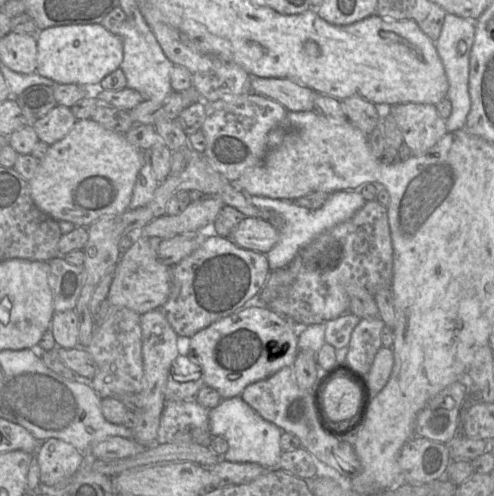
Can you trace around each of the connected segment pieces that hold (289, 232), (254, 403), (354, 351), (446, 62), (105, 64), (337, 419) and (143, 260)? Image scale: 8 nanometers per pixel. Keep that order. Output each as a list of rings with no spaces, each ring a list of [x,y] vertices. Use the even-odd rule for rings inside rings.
[[[347,190],[330,194],[330,197],[325,204],[317,210],[300,207],[294,200],[272,199],[249,194],[245,194],[245,197],[256,207],[266,210],[274,210],[274,214],[279,218],[279,220],[269,219],[278,232],[277,243],[265,254],[270,271],[282,268],[291,263],[303,248],[313,242],[328,229],[350,219],[366,204],[366,200],[360,193]]]
[[[286,366],[272,376],[254,382],[243,390],[241,398],[263,419],[273,423],[283,432],[288,432],[300,440],[301,447],[315,459],[335,469],[349,479],[359,475],[362,466],[354,447],[348,442],[325,433],[316,418],[310,390],[301,389],[291,366]]]
[[[380,317],[361,319],[352,332],[347,356],[341,365],[362,382],[372,367],[376,353],[382,347],[384,326]]]
[[[447,14],[443,22],[440,36],[434,42],[449,83],[447,99],[451,102],[452,111],[450,116],[446,119],[448,132],[465,129],[466,119],[471,108],[468,82],[470,52],[475,36],[474,22],[475,21],[454,14]]]
[[[100,23],[49,27],[39,30],[36,73],[58,84],[79,84],[97,89],[101,81],[123,61],[123,42]]]
[[[346,377],[330,381],[320,392],[318,409],[327,425],[342,423],[357,411],[361,399],[359,387]]]
[[[141,236],[122,253],[114,269],[114,277],[107,295],[113,306],[126,307],[142,315],[167,301],[172,266],[162,263],[157,256],[158,246],[162,240],[157,236]]]

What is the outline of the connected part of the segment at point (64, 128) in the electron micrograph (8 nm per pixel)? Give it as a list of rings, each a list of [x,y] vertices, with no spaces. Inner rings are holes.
[[[57,105],[45,116],[32,122],[40,141],[51,145],[63,139],[78,120],[67,106]]]

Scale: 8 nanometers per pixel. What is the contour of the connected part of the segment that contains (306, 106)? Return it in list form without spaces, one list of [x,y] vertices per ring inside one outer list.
[[[251,76],[250,92],[271,98],[282,104],[287,111],[311,111],[314,110],[315,96],[319,93],[309,87],[300,85],[286,78],[264,78]]]

